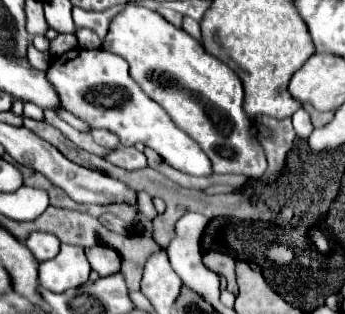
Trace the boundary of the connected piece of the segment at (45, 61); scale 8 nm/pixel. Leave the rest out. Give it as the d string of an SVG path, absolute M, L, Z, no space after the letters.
M29 47L29 63L35 67L35 69L47 69L49 63L51 63L51 55L47 51L37 51L35 47Z

